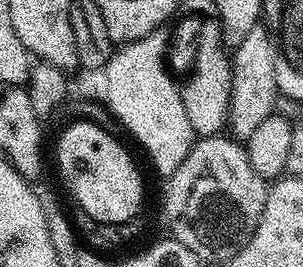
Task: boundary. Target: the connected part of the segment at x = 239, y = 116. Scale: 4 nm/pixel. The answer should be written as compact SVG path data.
M257 29L246 33L246 38L241 43L235 44L230 58L232 60L232 84L230 85L227 130L237 140L246 141L250 133L258 129L260 122L266 121L266 117L273 115L277 110L276 99L281 98L276 76L276 45L272 42L271 34Z

